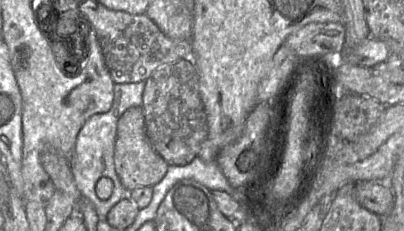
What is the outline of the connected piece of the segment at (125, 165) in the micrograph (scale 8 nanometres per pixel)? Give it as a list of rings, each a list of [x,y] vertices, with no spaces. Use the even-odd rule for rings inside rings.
[[[142,106],[129,108],[118,121],[114,164],[116,173],[128,192],[140,187],[153,187],[167,172],[169,164],[156,152],[147,136]]]

